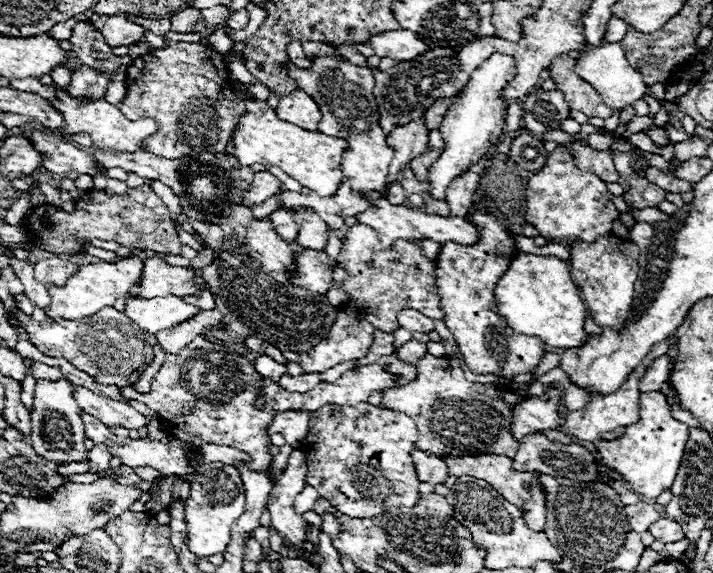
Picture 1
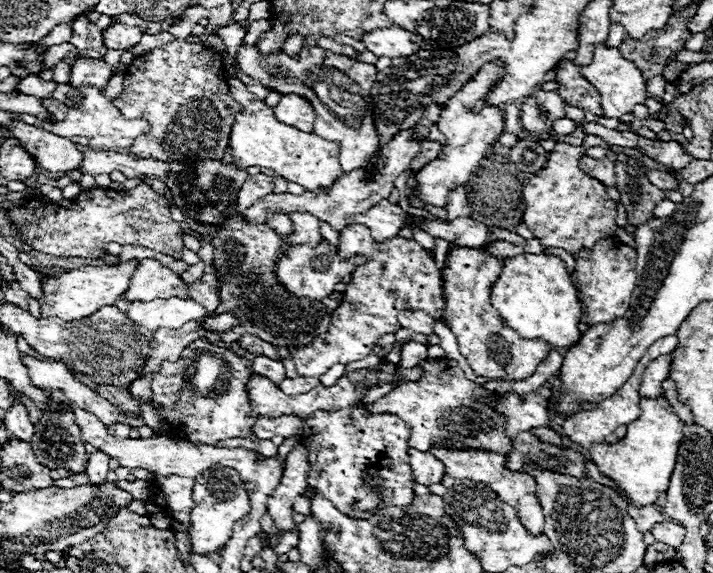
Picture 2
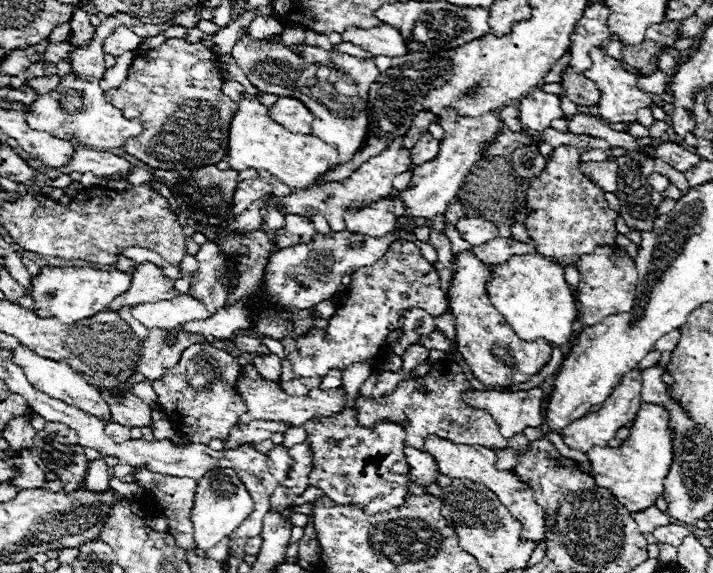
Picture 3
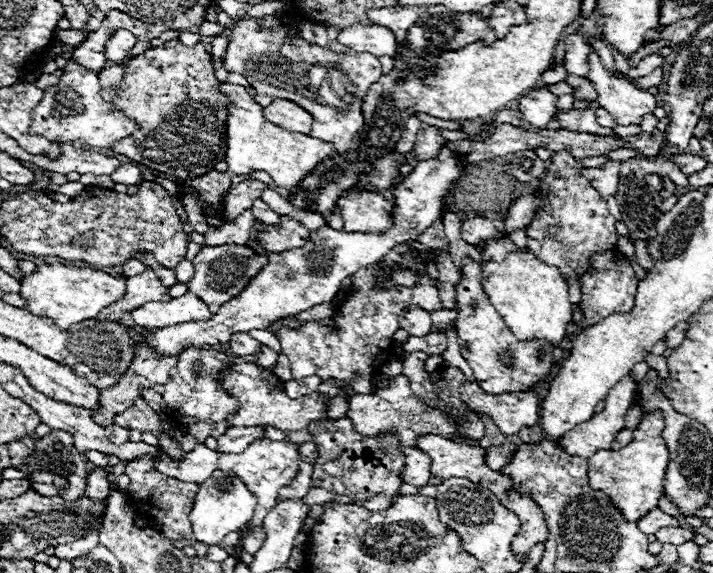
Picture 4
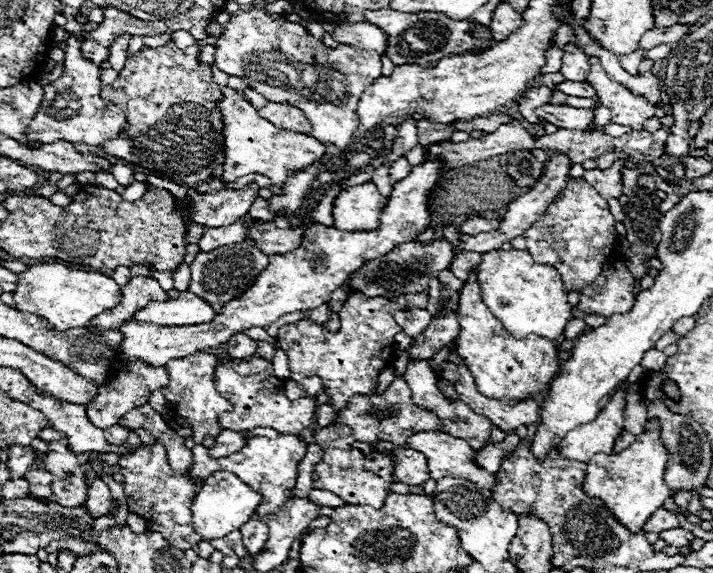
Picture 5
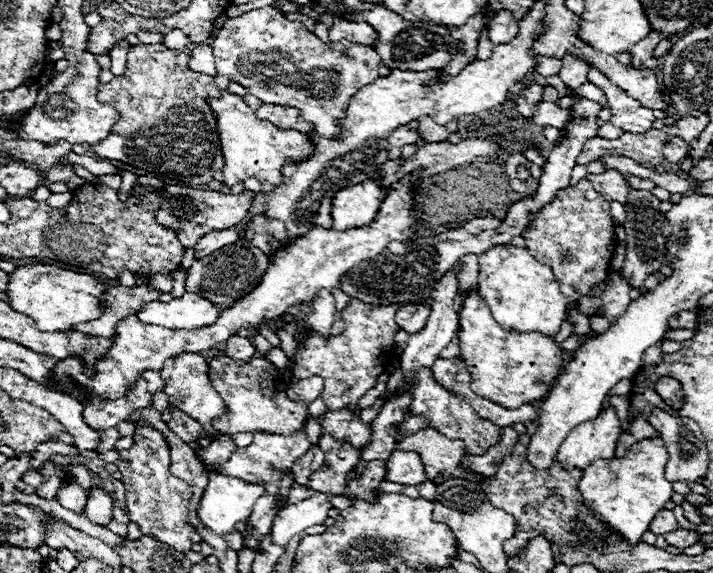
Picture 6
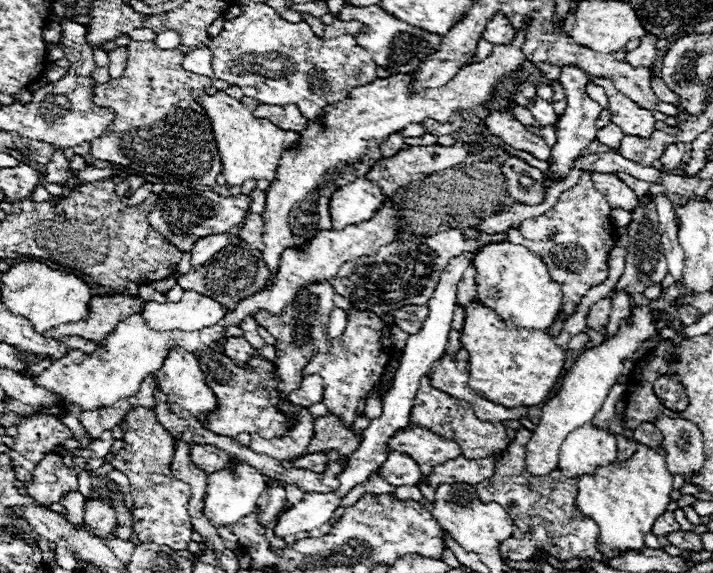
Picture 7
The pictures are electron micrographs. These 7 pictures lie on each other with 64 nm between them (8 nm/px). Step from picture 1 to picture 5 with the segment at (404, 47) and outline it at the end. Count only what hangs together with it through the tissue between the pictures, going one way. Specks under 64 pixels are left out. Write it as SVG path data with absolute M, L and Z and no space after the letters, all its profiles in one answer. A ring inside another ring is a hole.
M336 24L332 38L340 44L350 44L356 48L370 48L380 54L386 52L386 34L374 24Z

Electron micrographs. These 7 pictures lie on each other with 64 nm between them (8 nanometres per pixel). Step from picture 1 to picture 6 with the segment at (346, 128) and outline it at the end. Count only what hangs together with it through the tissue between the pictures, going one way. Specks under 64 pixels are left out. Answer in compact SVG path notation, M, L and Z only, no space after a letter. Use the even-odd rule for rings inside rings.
M272 6L226 20L224 28L214 35L211 47L220 76L242 84L248 94L260 98L264 104L290 104L300 108L304 120L314 124L316 134L322 138L340 134L336 120L344 116L354 92L378 78L380 66L380 58L372 48L350 40L324 44L302 22L286 20Z

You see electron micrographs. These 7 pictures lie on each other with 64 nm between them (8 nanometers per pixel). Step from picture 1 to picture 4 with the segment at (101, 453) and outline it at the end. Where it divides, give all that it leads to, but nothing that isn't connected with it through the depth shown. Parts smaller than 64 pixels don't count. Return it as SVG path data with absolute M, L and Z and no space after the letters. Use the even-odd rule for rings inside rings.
M94 468L88 474L88 482L86 482L86 496L96 500L96 502L104 502L108 500L110 494L110 482L106 478L106 472L100 468Z

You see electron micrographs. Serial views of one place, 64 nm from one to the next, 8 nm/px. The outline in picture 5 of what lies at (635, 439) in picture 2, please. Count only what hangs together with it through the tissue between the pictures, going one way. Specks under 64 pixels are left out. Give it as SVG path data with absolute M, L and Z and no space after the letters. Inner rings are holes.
M648 420L646 428L648 432L636 436L636 442L632 442L622 454L596 454L586 466L586 478L582 484L588 496L600 498L606 510L634 534L642 532L648 516L652 516L652 512L672 496L672 490L664 484L668 452L660 440L660 424L656 420Z

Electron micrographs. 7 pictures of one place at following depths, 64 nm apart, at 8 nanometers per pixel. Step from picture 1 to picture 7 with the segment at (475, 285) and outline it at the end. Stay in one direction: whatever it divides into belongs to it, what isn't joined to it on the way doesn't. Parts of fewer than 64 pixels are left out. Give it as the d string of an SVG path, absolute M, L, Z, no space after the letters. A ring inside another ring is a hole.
M480 302L468 304L464 316L460 342L470 354L470 386L506 408L530 408L546 402L564 372L566 356L562 348L546 332L518 328L512 320L504 322L494 310Z

